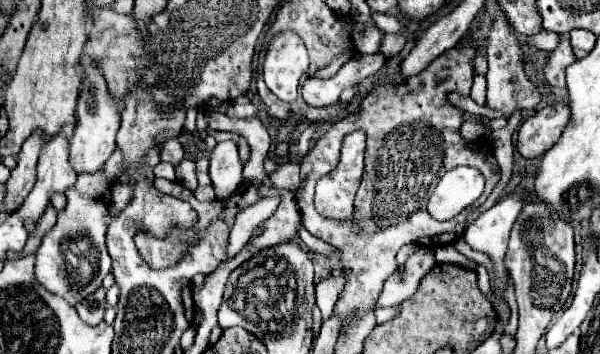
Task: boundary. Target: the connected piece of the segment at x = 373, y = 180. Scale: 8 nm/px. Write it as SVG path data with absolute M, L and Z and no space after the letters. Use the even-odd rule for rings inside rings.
M467 41L433 59L419 75L403 79L401 83L387 83L373 89L361 101L361 113L351 113L333 123L329 131L315 143L315 149L301 161L301 185L295 197L303 215L303 225L311 235L335 245L341 251L343 271L347 273L345 289L333 313L341 319L339 335L343 335L345 325L357 321L365 309L375 309L383 281L397 269L395 253L403 245L413 243L435 249L439 245L453 243L459 229L463 233L469 209L461 211L449 221L437 221L427 213L429 195L445 171L457 165L471 165L485 175L485 191L471 209L485 203L501 179L501 169L493 171L493 163L489 161L487 153L473 149L473 141L461 137L459 129L465 123L465 111L451 105L447 99L449 93L469 97L475 77L475 57L477 45ZM355 129L365 129L367 133L365 175L355 197L353 221L339 223L315 211L313 183L325 177L329 167L337 165L341 141Z

